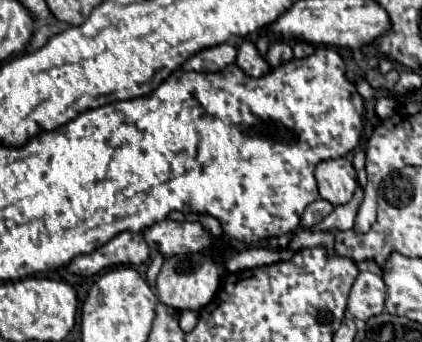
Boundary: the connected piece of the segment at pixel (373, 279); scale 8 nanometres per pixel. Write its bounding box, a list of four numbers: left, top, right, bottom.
[347,271,387,321]

